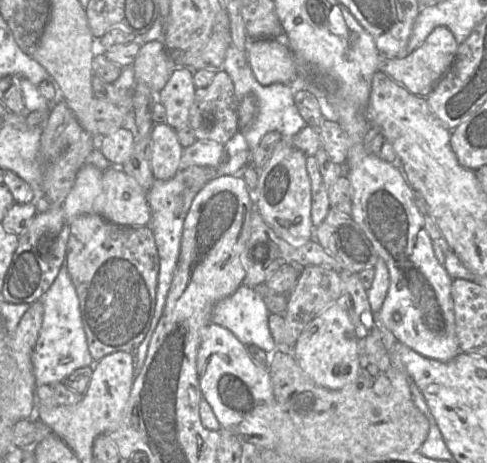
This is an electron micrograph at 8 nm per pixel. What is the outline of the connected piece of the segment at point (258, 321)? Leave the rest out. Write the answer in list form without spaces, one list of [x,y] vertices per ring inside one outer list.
[[[241,284],[230,296],[218,301],[211,312],[211,323],[220,325],[231,331],[245,346],[256,345],[267,353],[274,352],[277,345],[270,333],[267,309],[262,295],[256,289]]]

